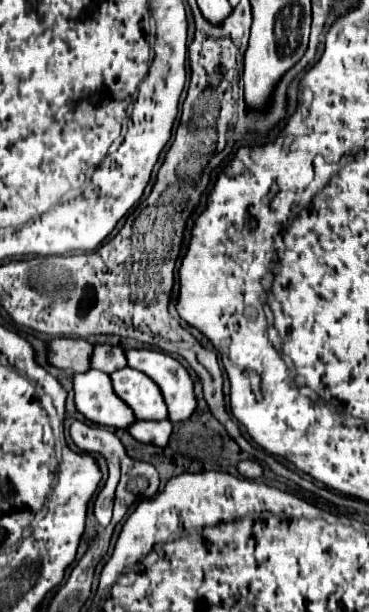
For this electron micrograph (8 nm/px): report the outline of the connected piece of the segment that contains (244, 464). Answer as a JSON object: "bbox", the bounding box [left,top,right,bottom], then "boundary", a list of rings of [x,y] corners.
{"bbox":[237,460,263,480],"boundary":[[[241,460],[237,464],[237,470],[239,470],[239,474],[243,478],[249,478],[249,480],[255,480],[255,478],[259,478],[263,474],[263,468],[255,460]]]}

